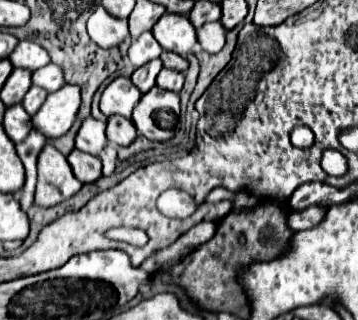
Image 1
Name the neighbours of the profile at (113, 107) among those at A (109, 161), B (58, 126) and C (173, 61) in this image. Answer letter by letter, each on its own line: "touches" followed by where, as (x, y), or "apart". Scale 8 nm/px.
A: apart
B: apart
C: apart

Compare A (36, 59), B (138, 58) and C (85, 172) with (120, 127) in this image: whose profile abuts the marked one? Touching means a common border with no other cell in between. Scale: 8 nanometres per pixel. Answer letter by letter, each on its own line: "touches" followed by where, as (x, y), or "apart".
A: apart
B: apart
C: apart

